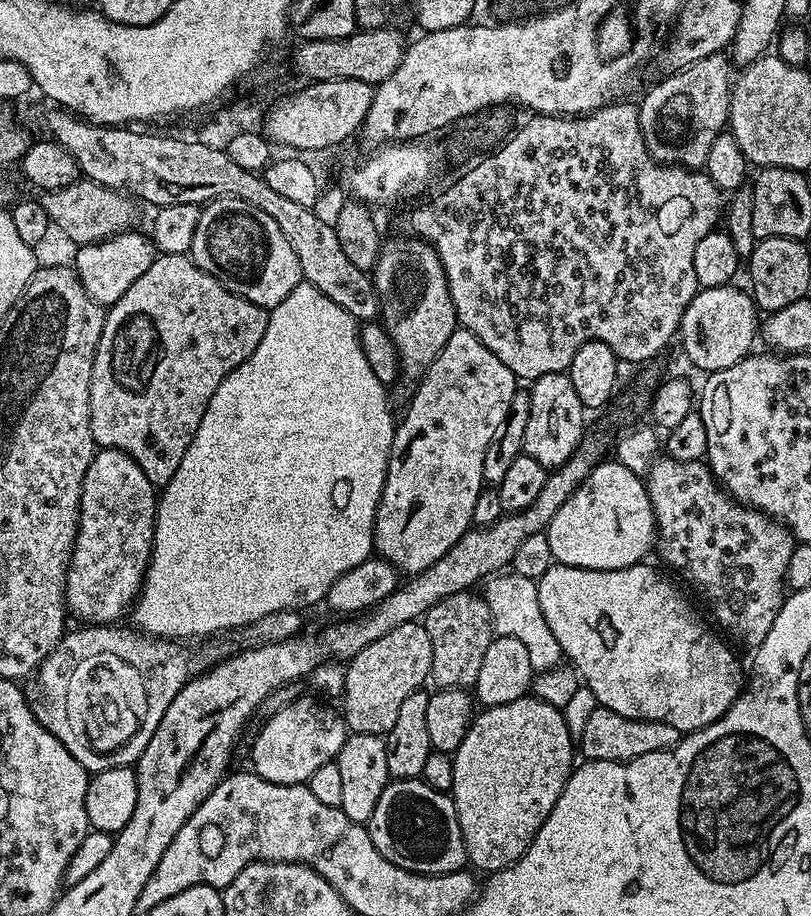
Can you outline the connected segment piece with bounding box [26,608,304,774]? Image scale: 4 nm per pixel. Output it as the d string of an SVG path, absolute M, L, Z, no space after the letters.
M287 608L274 614L266 614L266 618L258 618L258 622L250 622L246 627L233 630L227 634L217 634L205 639L197 652L191 652L191 647L180 642L153 638L147 634L127 636L119 632L116 626L84 626L81 632L69 631L60 640L51 654L40 663L27 685L26 695L28 705L38 718L38 722L89 773L95 774L107 768L123 768L135 765L140 755L146 750L154 730L158 730L158 722L162 722L162 714L174 702L174 698L182 691L185 684L197 674L221 664L229 656L236 655L241 650L254 650L262 646L274 646L274 642L295 640L301 635L304 620L299 611Z

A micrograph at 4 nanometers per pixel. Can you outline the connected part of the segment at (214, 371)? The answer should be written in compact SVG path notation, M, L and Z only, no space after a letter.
M157 255L150 270L146 270L146 274L142 274L142 278L138 278L138 282L134 282L134 286L130 286L130 290L126 290L126 294L122 294L122 298L118 298L118 302L114 302L107 309L104 317L102 338L98 342L94 370L90 378L90 430L94 442L100 448L120 450L130 458L134 458L134 462L138 462L138 466L142 466L142 474L146 474L146 478L150 478L153 486L168 484L170 478L174 478L174 474L182 462L182 454L186 454L186 450L198 430L198 422L202 422L202 414L206 414L206 406L210 402L210 398L214 398L214 390L218 390L220 383L237 366L246 362L250 358L250 354L254 354L258 342L262 342L262 334L266 334L266 326L268 325L268 313L269 309L260 308L254 302L226 290L226 286L222 286L213 276L203 272L192 261L191 255Z

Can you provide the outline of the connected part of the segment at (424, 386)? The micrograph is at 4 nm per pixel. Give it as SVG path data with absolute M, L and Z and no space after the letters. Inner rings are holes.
M457 327L456 333L450 338L450 342L446 342L446 346L442 346L442 354L438 354L438 358L434 358L434 362L424 371L424 375L420 377L415 388L416 393L413 394L412 401L409 402L408 409L404 412L404 417L401 420L399 417L396 424L392 449L388 455L384 489L380 495L380 505L376 511L376 525L372 531L372 542L378 556L388 560L400 574L425 572L430 566L434 566L434 562L438 562L438 558L442 558L442 554L446 554L446 550L450 550L450 546L454 546L473 527L474 502L478 502L478 494L485 487L484 459L486 458L486 450L495 442L498 430L506 422L510 402L514 402L518 391L518 381L516 375L510 370L510 366L505 366L499 360L498 354L486 350L486 346L482 346L482 342L478 342L478 338L470 335L466 329Z

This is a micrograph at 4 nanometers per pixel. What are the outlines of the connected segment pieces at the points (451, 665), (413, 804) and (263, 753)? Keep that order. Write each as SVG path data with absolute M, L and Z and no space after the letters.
M472 590L450 594L424 613L422 623L426 634L430 634L431 683L436 683L437 689L471 689L478 678L478 670L484 668L486 650L494 642L490 610L486 606L483 595Z
M420 778L389 782L366 827L377 850L402 870L441 876L461 871L468 859L451 795L434 790Z
M301 698L296 700L286 710L278 710L278 714L267 717L263 721L260 733L252 744L252 764L257 776L263 780L269 780L275 784L304 784L318 770L318 766L326 766L335 761L336 755L342 750L342 746L350 735L348 725L344 723L343 715L332 708L327 708L319 699L308 700Z

